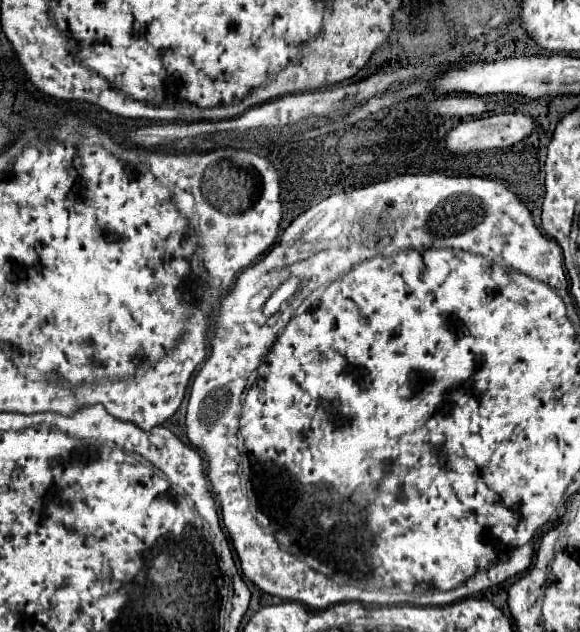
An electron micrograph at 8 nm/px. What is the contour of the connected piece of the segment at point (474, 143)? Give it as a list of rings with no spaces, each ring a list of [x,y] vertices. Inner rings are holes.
[[[511,112],[511,114],[493,114],[489,118],[475,118],[469,122],[461,122],[457,128],[453,128],[445,140],[441,142],[451,154],[463,156],[469,152],[483,152],[491,148],[509,148],[523,138],[527,138],[537,128],[537,122],[531,114],[525,112]]]

